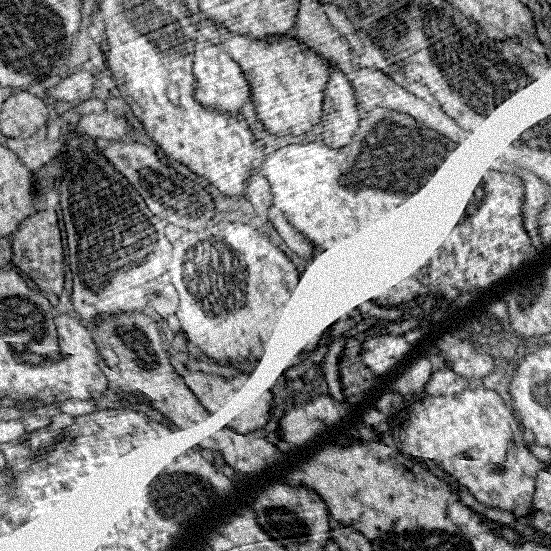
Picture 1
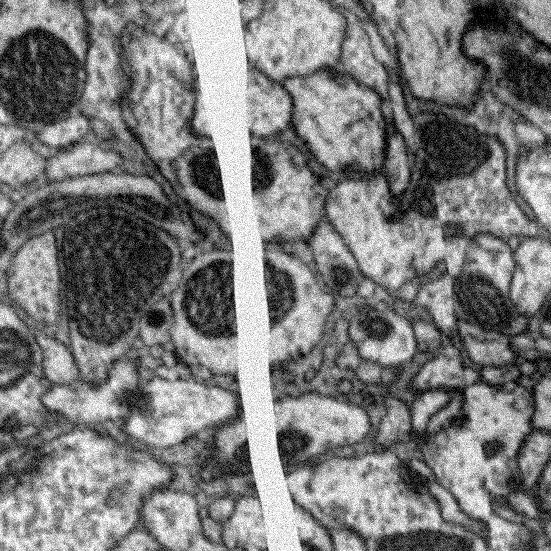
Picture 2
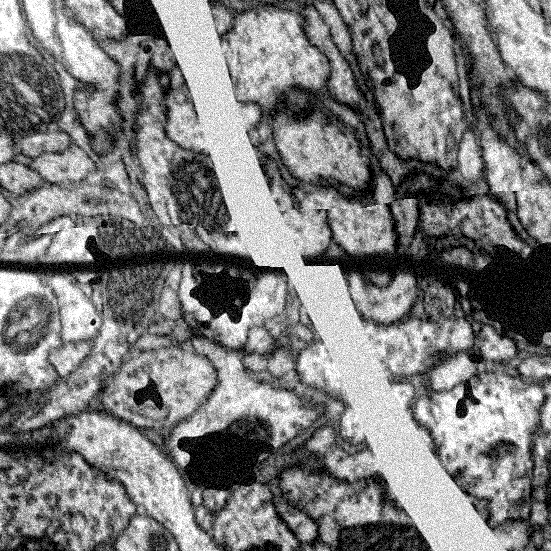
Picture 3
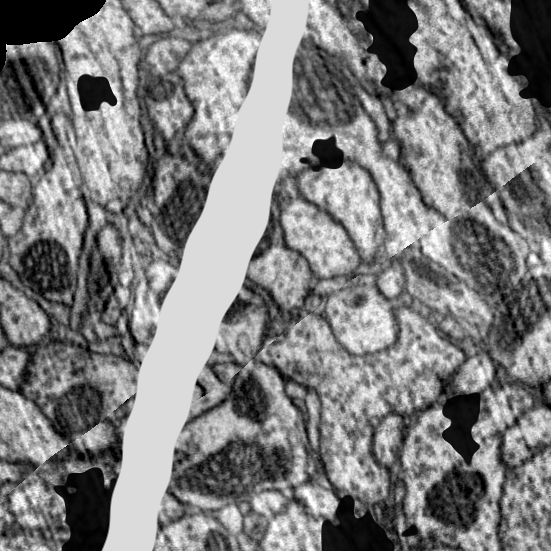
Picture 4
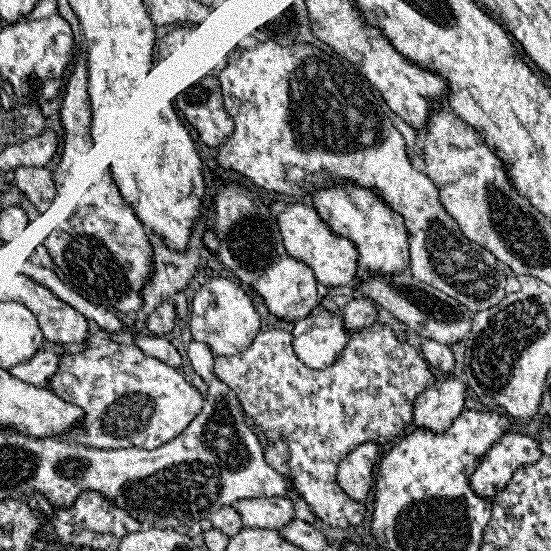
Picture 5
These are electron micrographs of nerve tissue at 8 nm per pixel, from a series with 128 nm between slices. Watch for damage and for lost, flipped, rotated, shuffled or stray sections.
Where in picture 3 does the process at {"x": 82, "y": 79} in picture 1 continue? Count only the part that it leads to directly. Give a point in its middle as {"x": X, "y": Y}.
{"x": 30, "y": 147}

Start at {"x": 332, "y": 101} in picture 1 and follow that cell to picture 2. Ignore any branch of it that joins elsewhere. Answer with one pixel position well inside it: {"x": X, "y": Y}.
{"x": 397, "y": 172}

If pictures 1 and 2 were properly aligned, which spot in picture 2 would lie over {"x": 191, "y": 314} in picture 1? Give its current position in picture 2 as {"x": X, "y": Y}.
{"x": 190, "y": 334}

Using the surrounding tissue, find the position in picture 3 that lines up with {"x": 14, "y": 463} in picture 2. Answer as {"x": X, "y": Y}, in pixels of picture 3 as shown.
{"x": 36, "y": 432}

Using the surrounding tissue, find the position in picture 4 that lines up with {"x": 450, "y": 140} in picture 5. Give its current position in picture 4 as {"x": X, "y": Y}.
{"x": 432, "y": 136}

